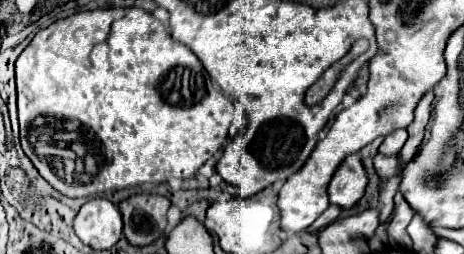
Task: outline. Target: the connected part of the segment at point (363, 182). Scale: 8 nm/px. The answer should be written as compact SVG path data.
M351 154L337 168L337 172L329 182L329 202L347 210L361 200L365 186L367 186L367 174L363 170L361 158L357 154Z

